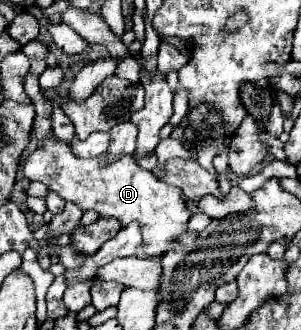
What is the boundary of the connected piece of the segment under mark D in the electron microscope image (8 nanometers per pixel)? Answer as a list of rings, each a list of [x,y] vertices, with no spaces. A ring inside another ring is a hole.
[[[49,134],[41,140],[41,146],[35,148],[33,154],[29,154],[23,162],[23,176],[29,180],[43,182],[49,190],[57,192],[61,198],[71,200],[75,204],[81,204],[83,210],[97,210],[101,216],[115,216],[121,220],[123,226],[127,226],[131,220],[137,220],[143,228],[143,242],[147,244],[147,256],[161,256],[173,248],[173,240],[185,232],[189,210],[181,196],[181,190],[175,186],[169,186],[161,180],[157,180],[149,170],[143,170],[135,164],[133,156],[121,156],[115,162],[107,162],[107,152],[93,156],[93,158],[79,158],[73,156],[71,142],[57,138],[55,134]]]

